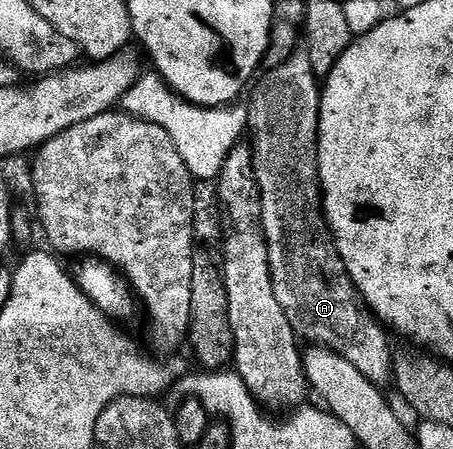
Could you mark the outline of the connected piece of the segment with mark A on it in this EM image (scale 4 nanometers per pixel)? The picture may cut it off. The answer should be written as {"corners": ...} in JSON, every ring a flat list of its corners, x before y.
{"corners":[[305,51,294,52,287,61,280,63,280,67,263,72,253,89,246,110,246,127,260,191,262,233,268,247,272,291,276,291,276,299,284,315,288,315,288,323,292,323,298,338,303,342,310,341,306,343,311,346,331,349,340,355,340,359,352,363,352,367,356,367,364,379,373,385,385,386,385,381,387,384,394,372,394,357,390,353,390,341,386,338,387,330,371,313,358,288,352,283,338,248,334,246,334,236,326,226,326,215,322,212,322,184,318,178,318,120,322,94,319,80,312,71,310,57]]}

